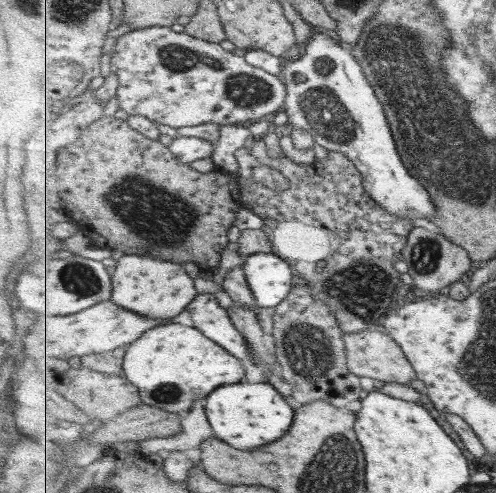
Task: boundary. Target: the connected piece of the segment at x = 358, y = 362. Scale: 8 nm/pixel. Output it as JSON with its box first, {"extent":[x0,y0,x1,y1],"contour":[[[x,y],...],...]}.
{"extent":[345,328,418,386],"contour":[[[372,328],[361,332],[346,333],[345,345],[349,370],[359,377],[368,376],[384,383],[397,382],[407,386],[410,386],[411,380],[418,378],[418,374],[407,359],[402,346],[399,346],[399,343],[389,334],[383,334]]]}

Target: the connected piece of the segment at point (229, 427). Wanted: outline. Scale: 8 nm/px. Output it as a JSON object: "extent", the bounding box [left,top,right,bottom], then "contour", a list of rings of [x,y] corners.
{"extent":[205,382,295,450],"contour":[[[268,382],[221,386],[219,390],[215,390],[215,394],[211,394],[211,398],[207,398],[205,408],[215,436],[243,450],[253,450],[267,442],[279,440],[291,428],[295,418],[295,412],[285,396]]]}

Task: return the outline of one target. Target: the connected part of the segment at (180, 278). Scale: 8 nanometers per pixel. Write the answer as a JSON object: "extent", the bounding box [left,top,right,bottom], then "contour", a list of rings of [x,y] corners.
{"extent":[111,254,199,319],"contour":[[[143,254],[121,256],[113,274],[113,283],[111,301],[135,313],[158,319],[171,319],[181,314],[199,294],[183,264]]]}

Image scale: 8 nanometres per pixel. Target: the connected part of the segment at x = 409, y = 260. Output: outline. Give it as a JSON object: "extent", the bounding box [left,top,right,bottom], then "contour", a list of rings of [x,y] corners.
{"extent":[403,226,476,292],"contour":[[[415,226],[408,237],[407,246],[403,248],[403,261],[408,265],[408,274],[412,278],[412,286],[417,289],[427,290],[429,292],[439,292],[445,286],[453,286],[461,281],[465,276],[465,272],[474,270],[476,264],[469,258],[469,253],[458,243],[454,243],[450,238],[447,238],[436,229],[427,226]]]}

